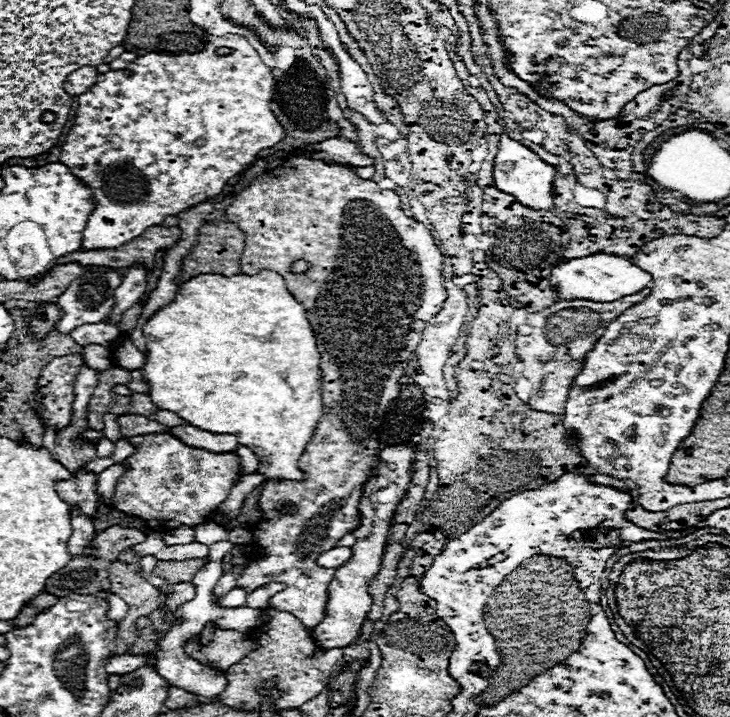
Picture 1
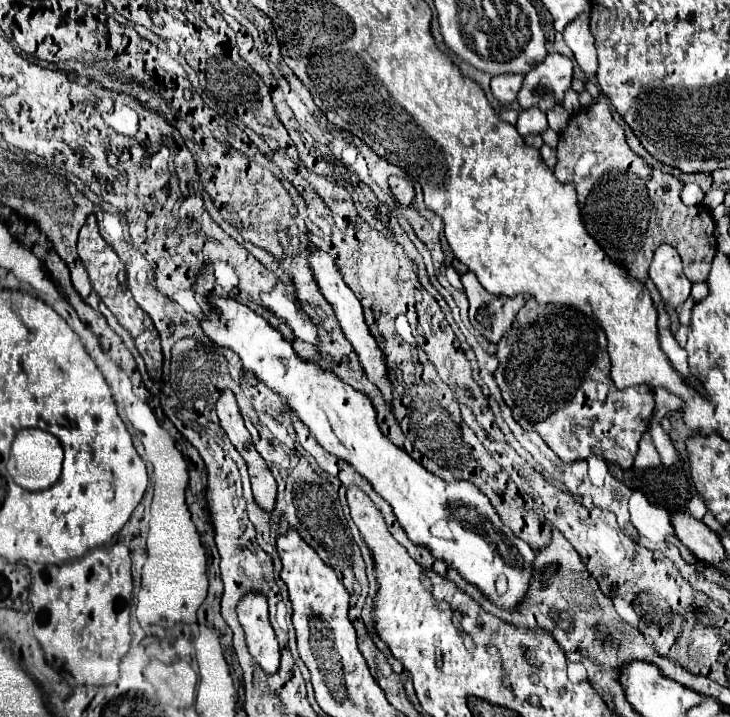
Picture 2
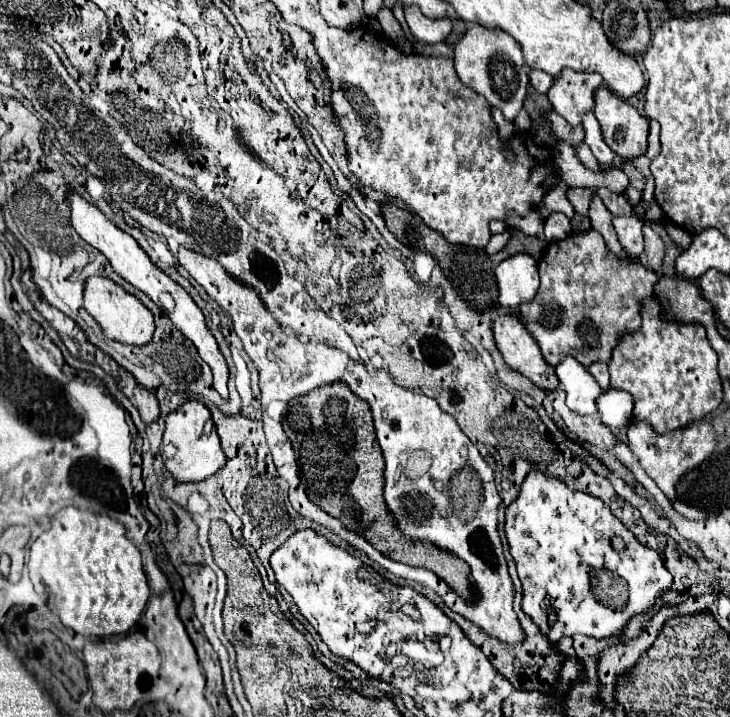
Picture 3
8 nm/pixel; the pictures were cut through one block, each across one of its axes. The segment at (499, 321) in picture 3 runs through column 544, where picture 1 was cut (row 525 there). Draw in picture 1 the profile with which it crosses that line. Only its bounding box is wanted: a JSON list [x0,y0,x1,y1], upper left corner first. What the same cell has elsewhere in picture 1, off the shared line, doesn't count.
[310,496,398,650]

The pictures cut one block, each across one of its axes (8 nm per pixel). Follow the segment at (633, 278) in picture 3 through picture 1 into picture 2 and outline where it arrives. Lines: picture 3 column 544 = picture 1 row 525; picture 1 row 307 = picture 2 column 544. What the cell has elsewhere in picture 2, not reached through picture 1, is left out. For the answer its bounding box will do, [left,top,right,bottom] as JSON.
[494,298,654,470]

